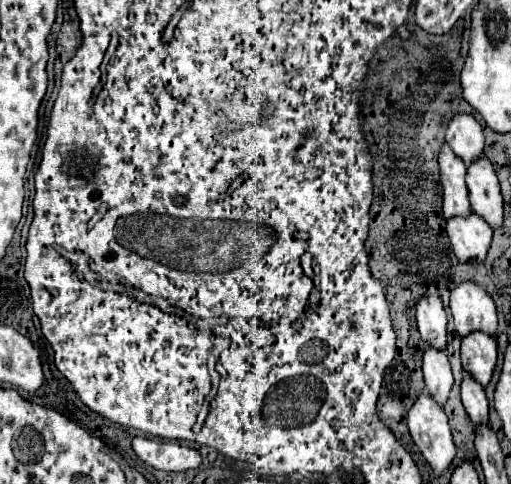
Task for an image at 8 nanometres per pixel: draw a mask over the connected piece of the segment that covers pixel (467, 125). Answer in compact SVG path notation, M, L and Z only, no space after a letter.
M454 115L446 129L446 143L458 157L462 157L466 165L478 161L484 155L484 133L472 115Z

